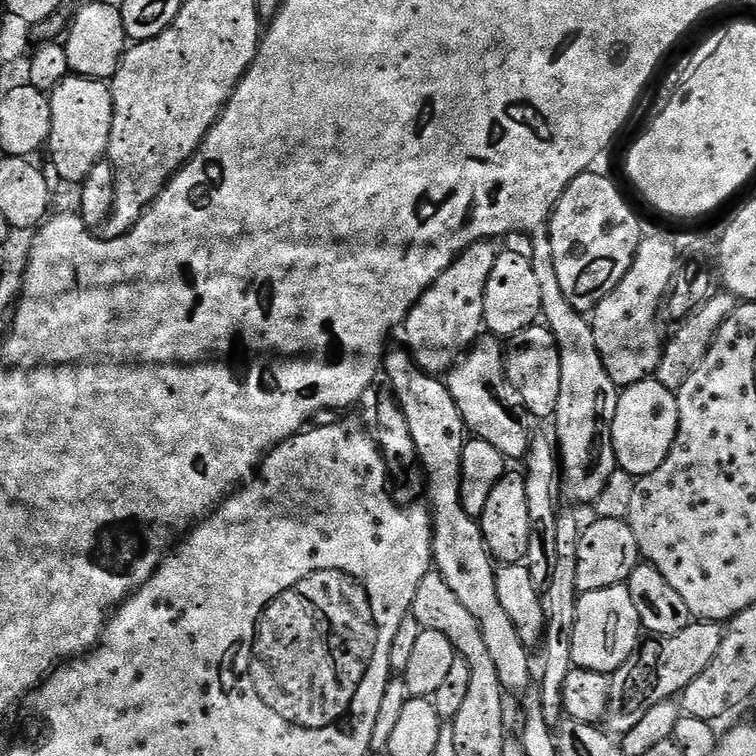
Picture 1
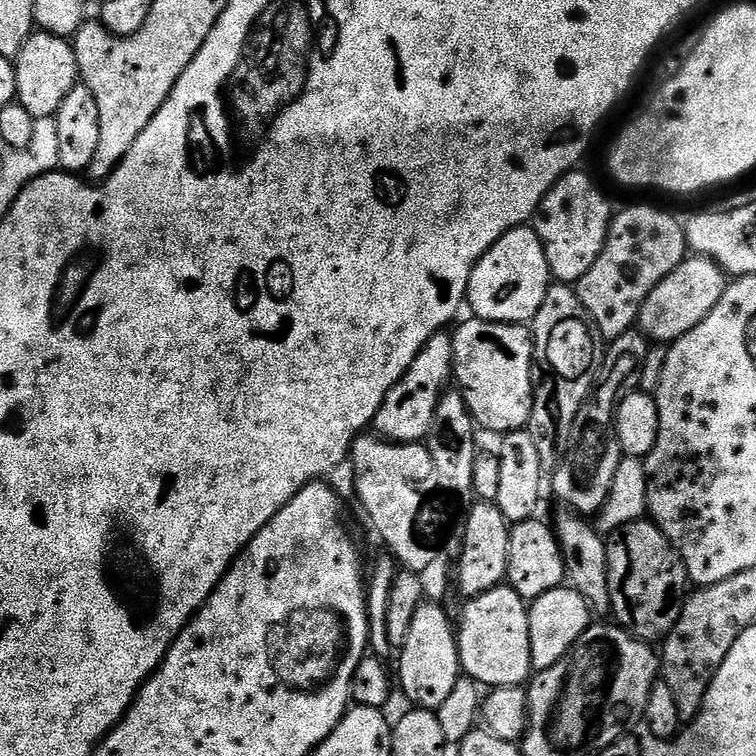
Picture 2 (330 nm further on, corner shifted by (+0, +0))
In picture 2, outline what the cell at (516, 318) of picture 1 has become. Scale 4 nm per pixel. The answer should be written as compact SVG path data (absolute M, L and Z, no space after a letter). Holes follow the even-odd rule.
M521 226L509 232L492 245L492 249L474 266L468 283L467 307L477 320L493 324L527 325L538 314L542 298L546 298L550 273L546 250L535 227Z

